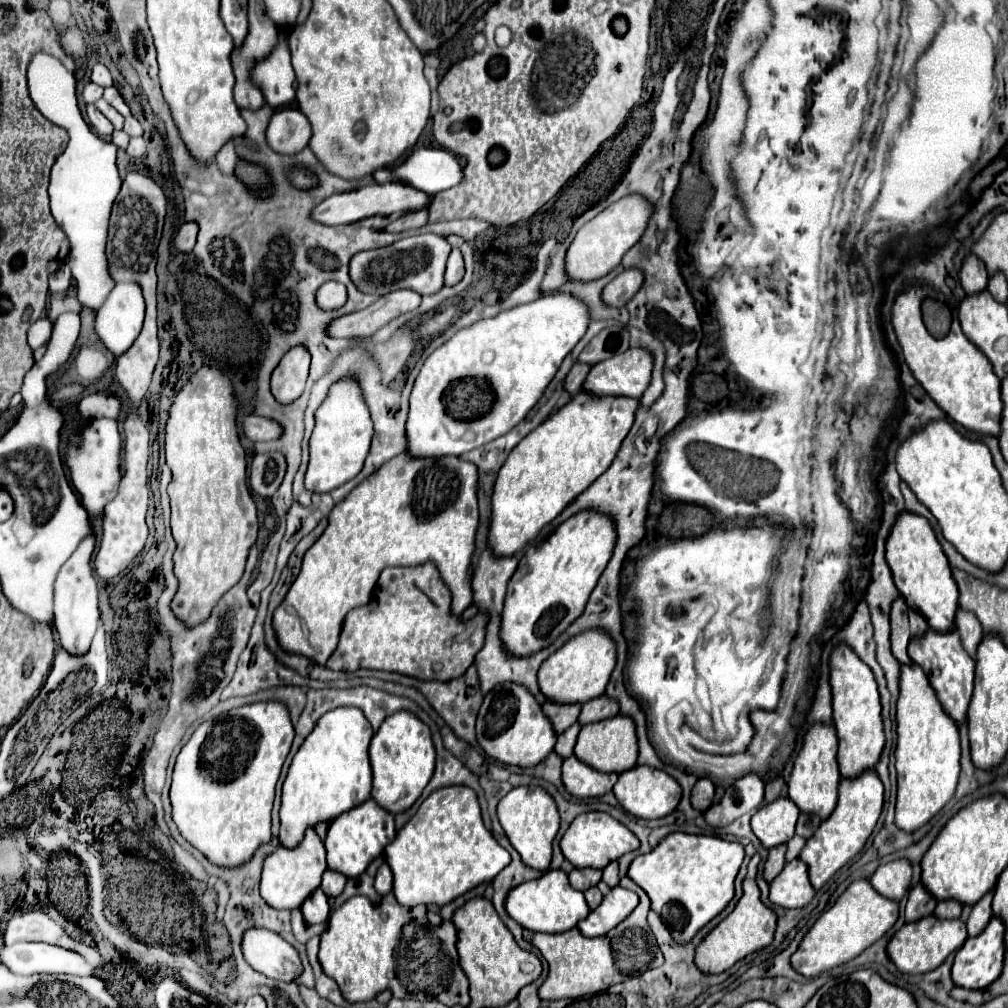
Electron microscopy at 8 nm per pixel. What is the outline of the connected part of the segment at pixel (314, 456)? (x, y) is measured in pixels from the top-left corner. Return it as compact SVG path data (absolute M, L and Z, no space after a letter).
M348 375L332 383L326 399L316 409L314 419L316 425L310 437L310 463L306 471L306 487L310 491L328 493L360 473L370 449L370 439L374 433L372 419L358 379L354 375Z

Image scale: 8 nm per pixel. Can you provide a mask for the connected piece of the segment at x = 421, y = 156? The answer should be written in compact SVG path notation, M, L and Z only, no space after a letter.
M416 147L402 165L380 169L374 173L374 179L378 183L406 183L414 189L424 187L424 193L434 195L458 185L462 181L462 167L446 149Z

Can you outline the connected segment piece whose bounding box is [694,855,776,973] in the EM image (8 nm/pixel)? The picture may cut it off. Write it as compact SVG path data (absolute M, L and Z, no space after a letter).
M754 855L754 859L748 865L748 875L742 885L744 895L738 901L736 909L718 927L714 927L710 931L710 935L698 945L694 961L702 973L722 973L722 971L730 969L742 957L746 957L754 951L760 951L772 943L774 931L776 931L776 913L760 901L760 889L756 885L758 863L760 863L760 855Z

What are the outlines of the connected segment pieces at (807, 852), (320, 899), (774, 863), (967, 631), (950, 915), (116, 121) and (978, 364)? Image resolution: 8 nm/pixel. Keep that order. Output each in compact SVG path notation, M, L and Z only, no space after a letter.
M868 769L860 773L856 779L842 779L838 789L838 805L832 811L832 815L820 823L820 827L814 831L814 835L806 841L800 859L808 865L810 881L814 889L820 889L844 863L848 863L856 853L862 851L864 843L868 841L870 833L874 831L874 825L880 817L884 803L884 787L874 769Z
M318 889L316 895L308 897L308 901L300 907L304 921L308 925L316 925L316 923L324 923L330 915L330 905L328 905L328 897L324 897L322 889Z
M776 845L770 849L770 855L768 855L768 861L764 865L764 879L770 883L786 865L786 859L784 859L784 853L786 853L786 845Z
M958 607L958 611L956 611L956 631L960 633L960 639L964 641L964 647L968 649L968 653L972 653L976 657L976 647L978 647L982 635L984 635L982 625L976 619L976 615L972 611Z
M948 899L948 901L938 901L934 915L940 919L958 919L960 911L962 911L962 905L954 899Z
M108 105L108 107L100 107L100 111L112 121L112 125L114 125L114 129L122 129L122 125L124 125L124 117L112 107L112 105Z
M912 281L912 285L908 285L902 293L896 295L896 301L892 305L892 325L894 325L898 343L902 347L904 359L906 359L912 375L930 393L930 397L940 405L940 409L944 409L948 413L948 417L952 417L956 423L964 425L970 431L998 435L1000 433L1000 409L1002 409L1002 401L1000 401L1000 379L996 377L996 373L992 369L992 363L988 361L988 357L972 341L968 341L968 337L960 329L958 319L954 319L952 331L946 337L934 339L928 333L928 329L924 327L924 323L922 323L920 303L922 303L922 285L918 285L916 281Z

